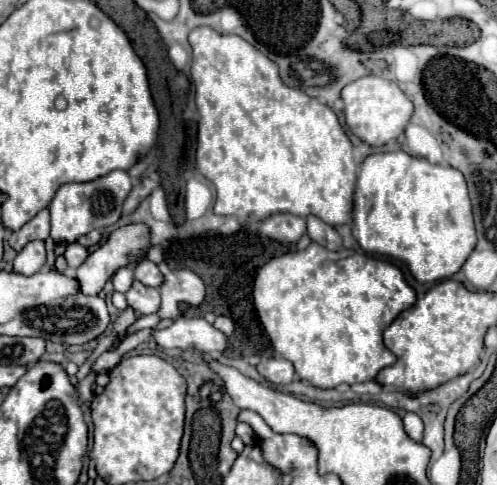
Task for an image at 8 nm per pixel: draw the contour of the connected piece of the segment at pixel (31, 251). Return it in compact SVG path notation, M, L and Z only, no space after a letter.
M30 241L14 259L14 271L22 275L32 275L40 271L44 263L46 263L44 241Z

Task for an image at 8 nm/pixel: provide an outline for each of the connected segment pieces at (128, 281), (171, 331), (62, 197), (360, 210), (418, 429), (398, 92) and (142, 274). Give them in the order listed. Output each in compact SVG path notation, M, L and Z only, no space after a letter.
M124 267L124 269L118 269L112 277L112 283L114 283L114 289L120 291L120 293L126 293L132 285L132 269Z
M178 317L170 327L156 331L154 341L162 349L198 349L202 353L222 353L228 345L228 337L204 317Z
M112 171L104 177L86 183L64 183L56 191L50 203L50 215L52 215L50 237L54 241L74 243L76 237L80 237L82 233L114 225L122 215L122 205L130 191L132 191L132 179L126 171Z
M404 151L376 153L362 161L350 215L352 235L366 253L404 261L420 283L450 279L476 247L464 175L448 165L432 165Z
M406 413L406 417L404 417L404 429L406 429L406 433L408 433L414 441L422 441L424 425L422 425L422 419L420 419L416 413Z
M382 77L356 79L354 83L342 89L342 99L344 99L346 127L372 147L382 147L388 141L398 139L404 133L412 115L412 101L404 95L404 91L396 83Z
M144 259L134 267L134 277L148 287L160 287L160 283L164 281L158 265L152 263L150 259Z

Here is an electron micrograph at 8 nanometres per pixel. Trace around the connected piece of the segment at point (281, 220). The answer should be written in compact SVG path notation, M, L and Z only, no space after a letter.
M274 213L268 219L260 221L260 235L280 243L296 243L306 233L304 221L306 221L304 217Z

